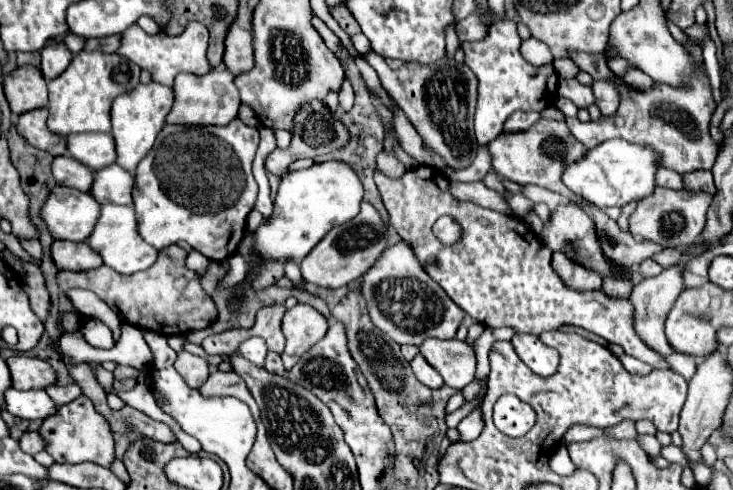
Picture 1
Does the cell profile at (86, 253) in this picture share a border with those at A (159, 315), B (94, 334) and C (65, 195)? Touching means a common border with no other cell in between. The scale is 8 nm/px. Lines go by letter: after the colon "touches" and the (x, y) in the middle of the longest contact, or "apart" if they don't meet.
A: touches (81, 270)
B: apart
C: touches (78, 242)

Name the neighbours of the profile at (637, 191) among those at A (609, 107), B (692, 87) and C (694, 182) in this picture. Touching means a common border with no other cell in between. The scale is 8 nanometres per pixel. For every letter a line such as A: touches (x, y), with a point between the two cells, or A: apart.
A: apart
B: touches (632, 143)
C: apart

